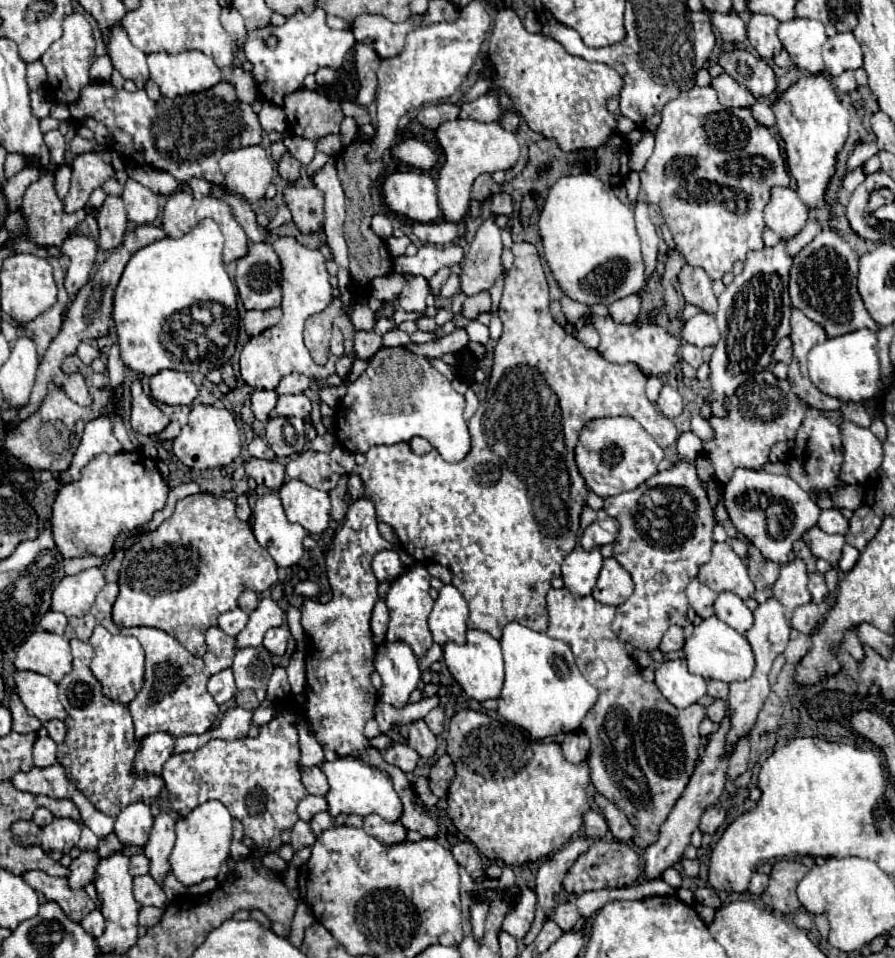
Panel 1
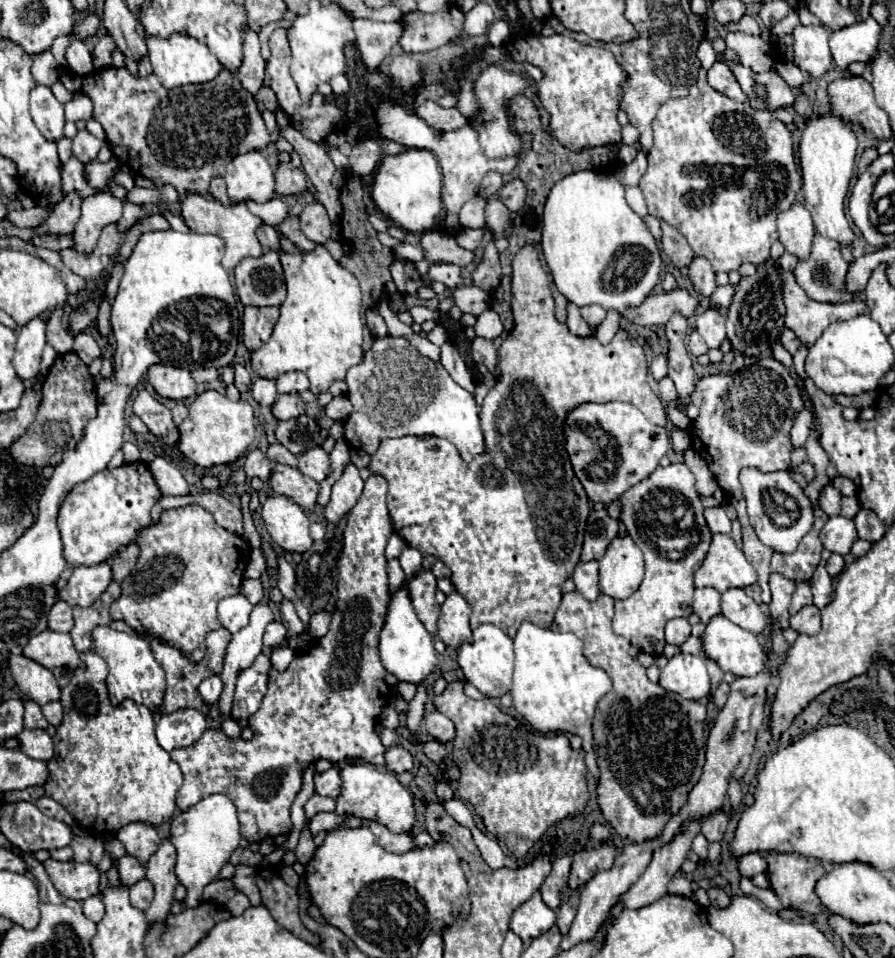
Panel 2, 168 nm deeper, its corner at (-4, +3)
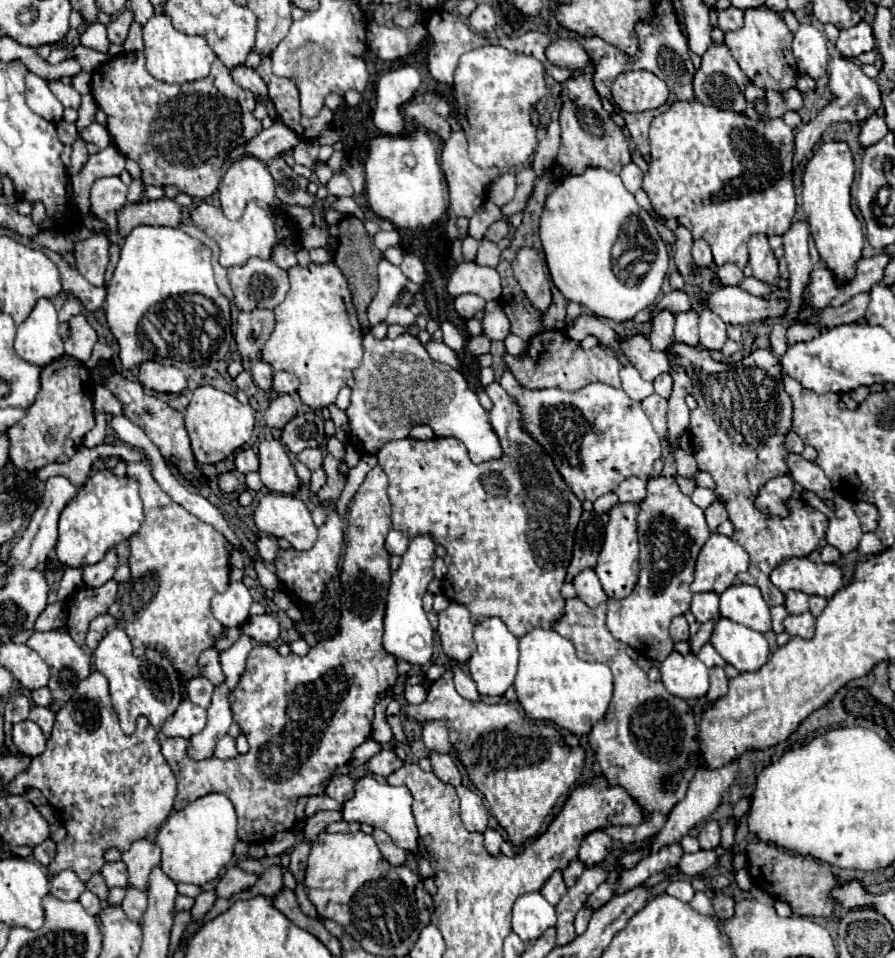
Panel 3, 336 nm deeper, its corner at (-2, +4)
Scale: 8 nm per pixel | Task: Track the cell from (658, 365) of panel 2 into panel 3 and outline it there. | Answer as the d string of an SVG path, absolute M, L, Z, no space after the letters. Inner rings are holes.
M664 310L652 320L650 344L656 352L664 352L672 340L674 340L674 314Z

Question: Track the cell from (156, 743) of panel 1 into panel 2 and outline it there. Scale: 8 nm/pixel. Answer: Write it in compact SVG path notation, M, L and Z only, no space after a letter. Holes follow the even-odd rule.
M178 709L164 713L156 723L156 739L162 749L172 751L176 747L188 747L196 743L208 729L206 715L196 709Z

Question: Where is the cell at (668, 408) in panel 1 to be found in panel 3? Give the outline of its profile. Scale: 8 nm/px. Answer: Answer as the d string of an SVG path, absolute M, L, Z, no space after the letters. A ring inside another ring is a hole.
M660 374L660 376L654 380L654 390L656 390L656 394L660 394L662 398L668 398L670 392L672 392L672 378L670 378L670 374Z

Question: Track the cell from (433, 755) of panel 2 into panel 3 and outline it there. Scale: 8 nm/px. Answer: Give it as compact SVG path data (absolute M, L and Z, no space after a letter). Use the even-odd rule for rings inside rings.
M430 752L430 762L432 762L432 772L446 784L452 784L452 786L460 786L462 778L460 778L460 772L454 764L454 760L448 756L448 754L440 754L440 752Z

